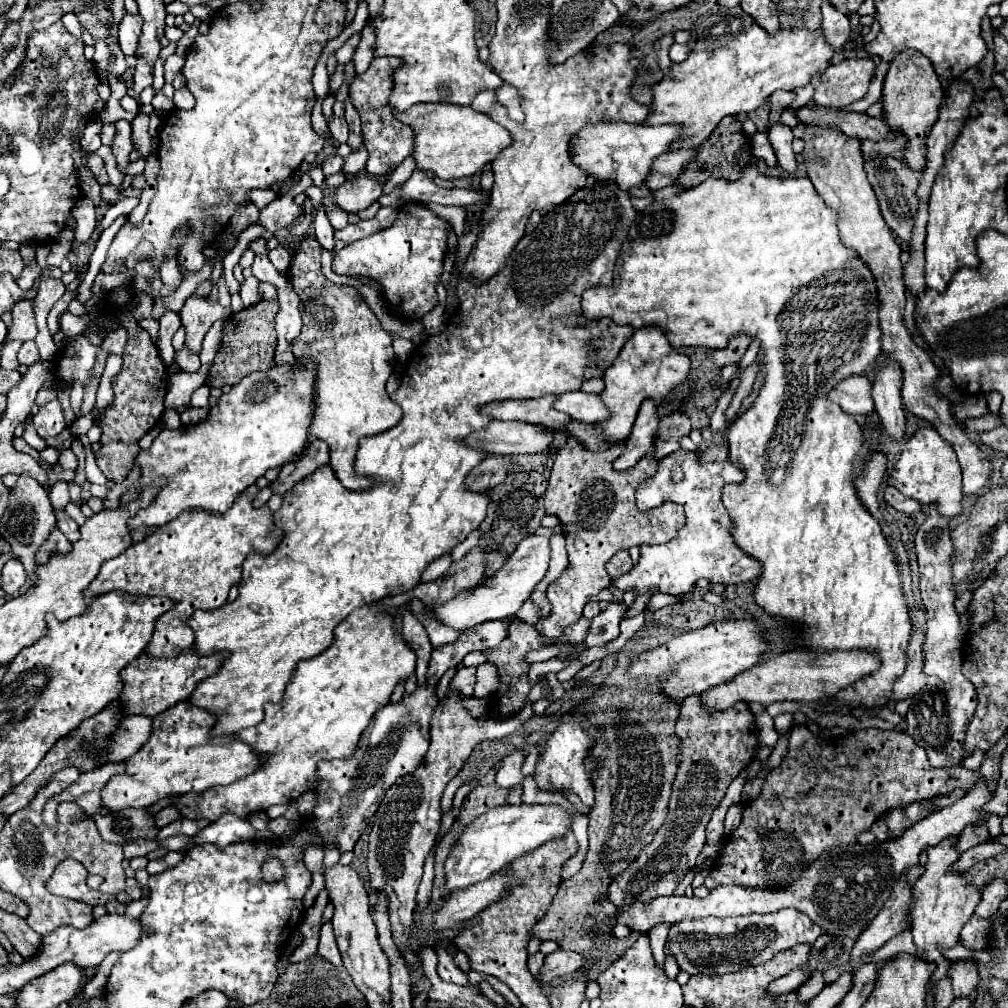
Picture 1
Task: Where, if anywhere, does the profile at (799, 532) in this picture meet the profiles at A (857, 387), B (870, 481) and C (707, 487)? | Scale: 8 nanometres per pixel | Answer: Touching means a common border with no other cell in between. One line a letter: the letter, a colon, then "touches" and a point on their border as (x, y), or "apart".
A: touches (837, 403)
B: touches (865, 505)
C: touches (732, 520)

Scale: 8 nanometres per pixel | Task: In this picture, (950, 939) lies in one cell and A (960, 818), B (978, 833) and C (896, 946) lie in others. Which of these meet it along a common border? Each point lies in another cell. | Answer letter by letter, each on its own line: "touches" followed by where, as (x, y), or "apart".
A: touches (941, 840)
B: touches (954, 846)
C: touches (913, 942)

